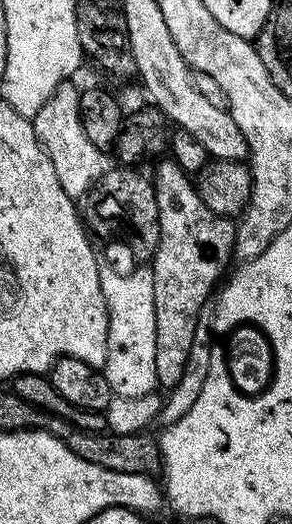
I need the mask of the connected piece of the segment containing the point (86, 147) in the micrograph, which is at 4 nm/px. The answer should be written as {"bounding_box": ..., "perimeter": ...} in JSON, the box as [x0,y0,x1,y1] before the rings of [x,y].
{"bounding_box":[31,82,110,199],"perimeter":[[[62,82],[42,103],[42,111],[31,117],[32,126],[36,132],[36,138],[40,146],[50,155],[50,163],[54,163],[54,171],[58,174],[58,183],[62,183],[62,191],[74,199],[91,194],[92,186],[100,180],[100,177],[110,167],[110,157],[103,149],[99,149],[87,138],[81,117],[80,99],[81,90],[72,86],[73,82]]]}

